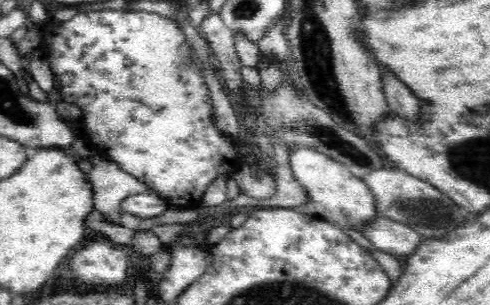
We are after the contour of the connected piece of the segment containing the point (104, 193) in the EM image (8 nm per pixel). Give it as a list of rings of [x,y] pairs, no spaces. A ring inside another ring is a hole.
[[[99,154],[88,159],[93,165],[88,177],[93,203],[108,221],[119,223],[121,202],[129,195],[150,194],[155,191],[131,174],[124,173],[120,165]]]

